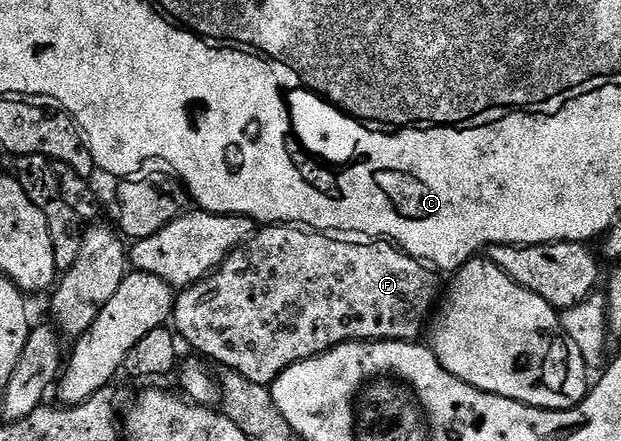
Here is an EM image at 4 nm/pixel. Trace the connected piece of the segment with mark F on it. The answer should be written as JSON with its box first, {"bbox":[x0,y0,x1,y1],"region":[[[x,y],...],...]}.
{"bbox":[173,224,441,386],"region":[[[290,224],[263,226],[256,231],[247,243],[237,250],[233,250],[233,254],[229,254],[229,258],[225,258],[225,262],[218,270],[206,276],[204,280],[192,284],[190,288],[182,289],[176,295],[173,309],[173,328],[178,339],[186,347],[188,344],[189,347],[196,348],[200,352],[196,352],[200,357],[206,358],[208,361],[216,360],[219,366],[231,368],[237,374],[249,378],[249,382],[270,386],[289,366],[314,356],[320,356],[322,352],[328,352],[331,348],[336,348],[342,344],[357,344],[377,340],[418,341],[422,337],[419,336],[422,332],[424,335],[425,325],[436,307],[437,297],[441,292],[441,284],[439,288],[434,275],[436,276],[436,273],[423,261],[415,260],[410,254],[385,240],[375,238],[370,242],[356,242],[351,238],[336,238],[334,235],[325,232],[304,230],[302,227]]]}

